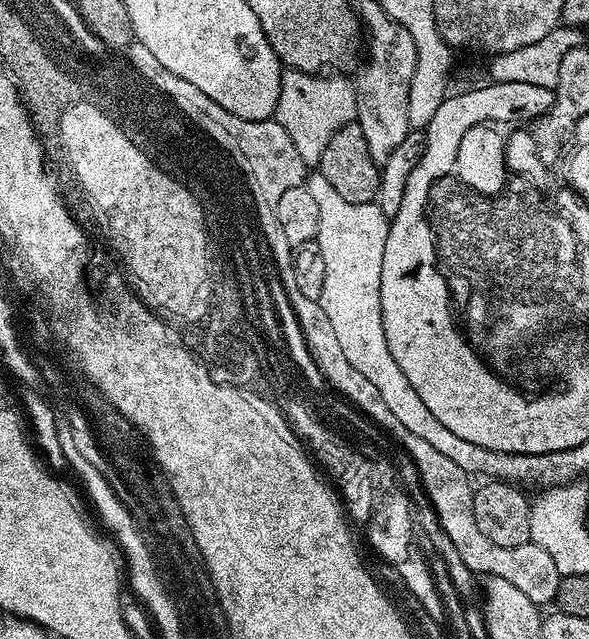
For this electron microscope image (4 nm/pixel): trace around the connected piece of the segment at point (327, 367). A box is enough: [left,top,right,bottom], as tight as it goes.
[127,40,563,608]

